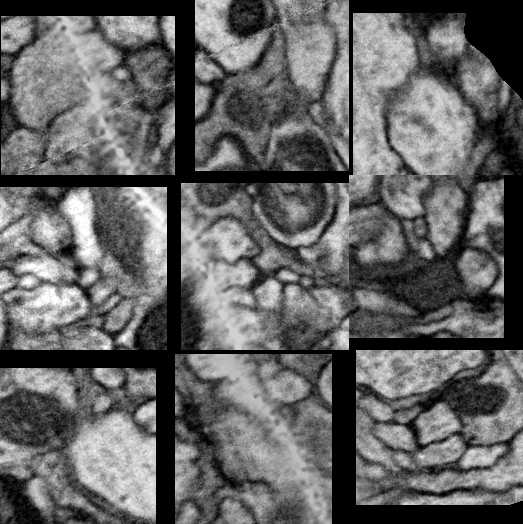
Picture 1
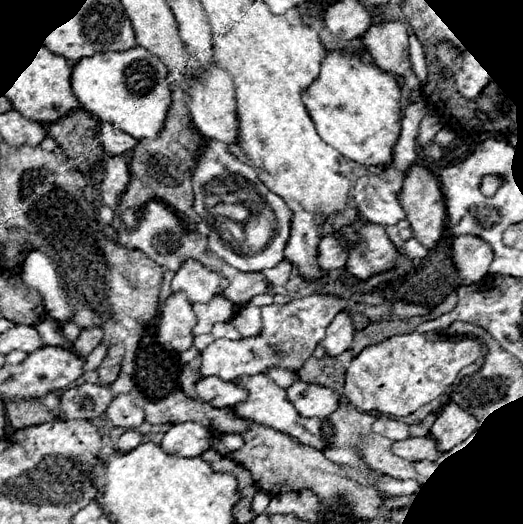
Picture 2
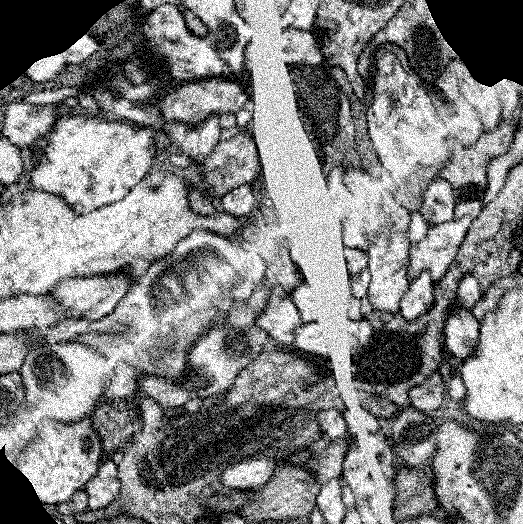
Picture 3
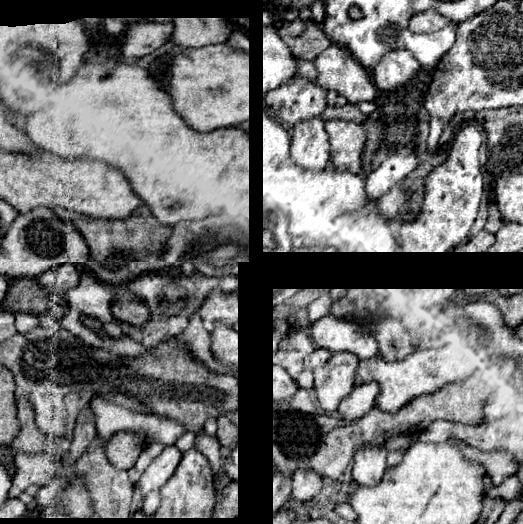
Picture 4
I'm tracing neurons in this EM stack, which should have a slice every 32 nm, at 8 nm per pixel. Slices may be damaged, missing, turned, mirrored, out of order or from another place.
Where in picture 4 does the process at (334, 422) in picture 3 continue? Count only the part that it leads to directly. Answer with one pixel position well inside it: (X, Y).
(210, 447)

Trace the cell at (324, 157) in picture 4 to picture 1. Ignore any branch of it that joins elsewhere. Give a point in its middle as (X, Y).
(356, 224)

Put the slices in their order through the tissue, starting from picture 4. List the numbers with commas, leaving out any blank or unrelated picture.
4, 1, 2, 3

